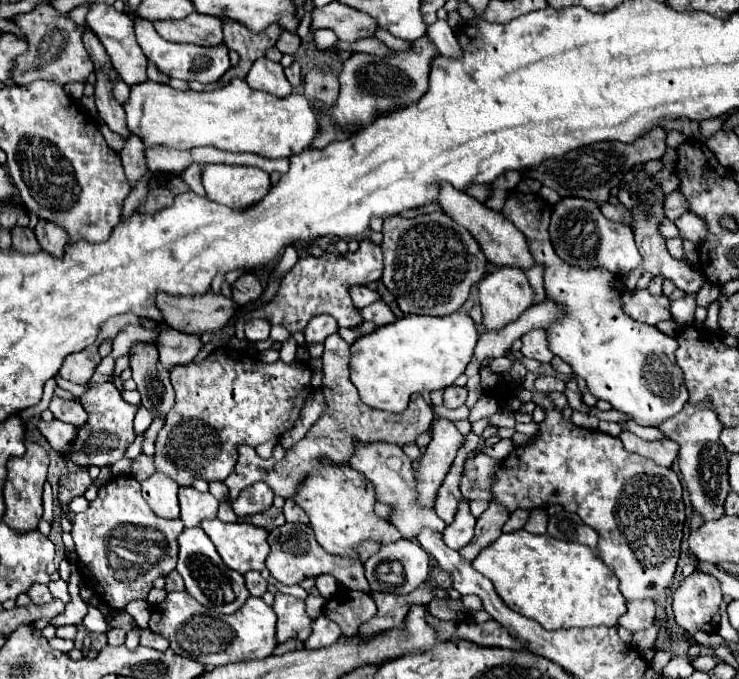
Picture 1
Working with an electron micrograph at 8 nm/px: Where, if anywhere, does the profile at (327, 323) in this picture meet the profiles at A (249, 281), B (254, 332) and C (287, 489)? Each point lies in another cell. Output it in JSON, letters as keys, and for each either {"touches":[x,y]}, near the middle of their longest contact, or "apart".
{"A":"apart","B":"apart","C":{"touches":[329,335]}}

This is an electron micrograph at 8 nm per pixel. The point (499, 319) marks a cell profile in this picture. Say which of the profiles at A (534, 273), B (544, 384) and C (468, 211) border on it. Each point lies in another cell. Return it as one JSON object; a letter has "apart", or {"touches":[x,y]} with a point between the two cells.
{"A":{"touches":[530,286]},"B":"apart","C":{"touches":[513,266]}}

